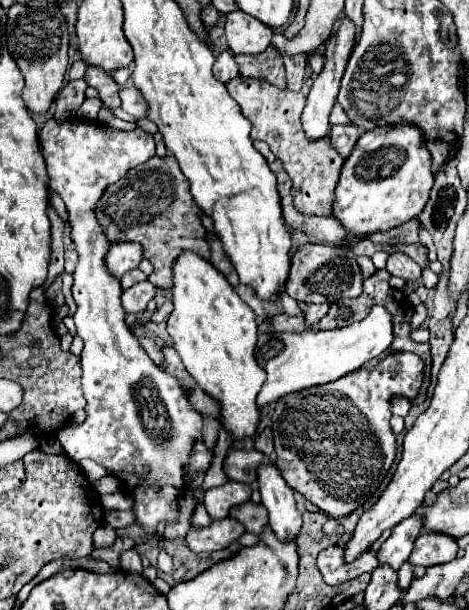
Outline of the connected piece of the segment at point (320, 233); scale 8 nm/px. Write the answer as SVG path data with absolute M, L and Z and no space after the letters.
M277 159L269 167L277 175L277 189L281 197L283 219L285 219L285 223L289 227L301 229L303 233L307 233L315 241L333 243L337 247L341 247L341 245L345 245L349 241L349 233L341 227L341 223L337 223L337 219L317 217L317 215L301 215L301 211L297 211L293 207L291 183L289 183L289 175L287 175L283 163Z

